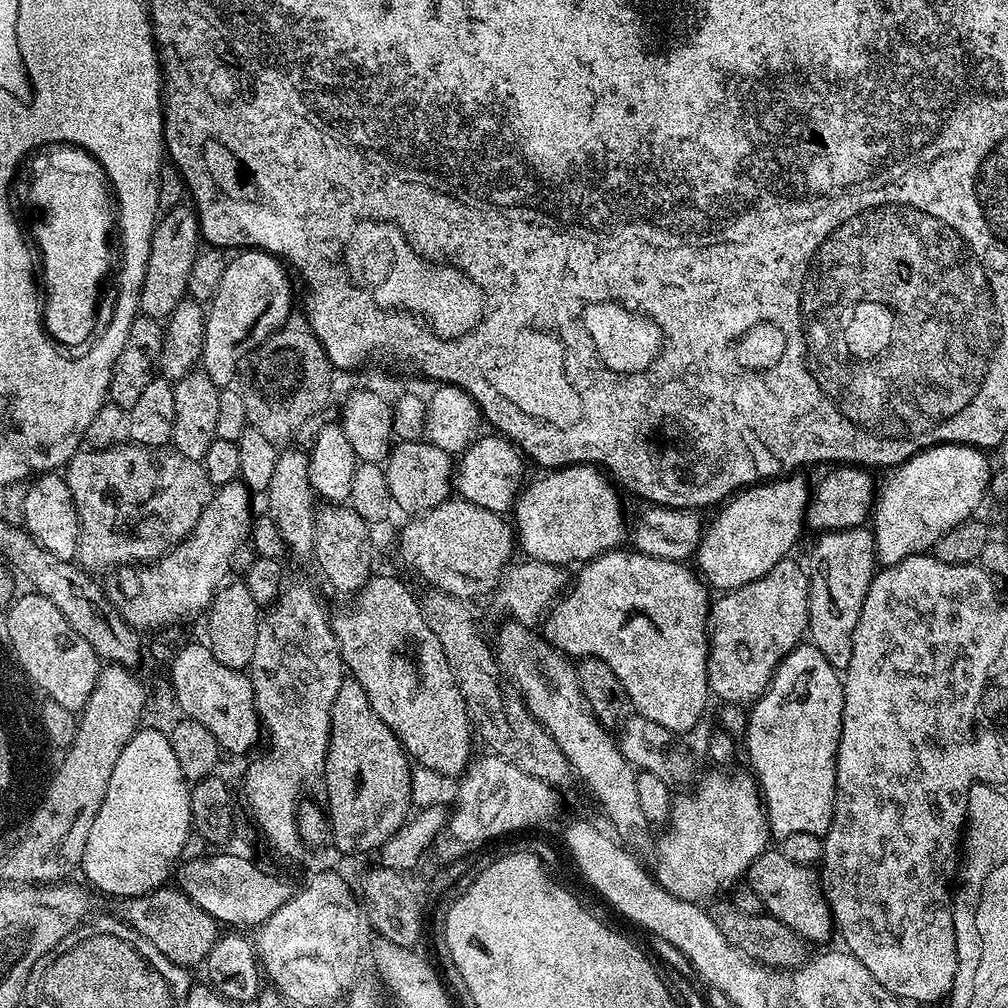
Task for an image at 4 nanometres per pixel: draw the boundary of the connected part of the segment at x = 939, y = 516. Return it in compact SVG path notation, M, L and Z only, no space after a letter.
M937 444L917 452L891 473L888 485L879 489L870 516L870 531L876 537L876 559L887 566L902 562L907 556L918 556L935 549L938 538L963 520L973 519L976 507L984 500L990 488L990 467L983 451L967 444Z

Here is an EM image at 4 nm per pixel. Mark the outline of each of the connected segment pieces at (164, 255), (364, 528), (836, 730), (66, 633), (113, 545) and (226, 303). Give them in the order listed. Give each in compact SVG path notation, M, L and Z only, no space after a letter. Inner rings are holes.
M191 207L169 208L156 221L150 242L150 262L140 291L140 312L152 320L163 321L185 299L190 278L190 266L201 247L200 219Z
M326 504L315 513L316 532L313 555L325 578L336 591L353 595L363 588L372 576L372 544L370 528L350 506Z
M801 642L790 654L784 656L772 680L768 684L767 690L760 695L760 699L751 705L752 713L748 716L748 729L744 732L744 744L748 747L748 764L753 776L756 777L756 783L760 786L760 795L764 801L764 811L768 814L768 826L771 835L776 838L783 838L790 834L814 834L823 837L828 831L832 821L832 807L836 804L836 751L838 742L842 734L842 710L844 709L844 682L841 673L836 670L822 656L820 649L816 648L811 642Z
M34 592L22 594L20 604L13 609L11 631L13 644L32 676L52 692L58 706L69 714L79 713L86 706L102 667L94 646L72 629L50 598L37 599Z
M131 442L77 452L63 469L62 477L69 486L76 509L79 536L75 559L89 574L159 560L192 533L202 510L212 501L214 491L201 461L186 458L167 447L147 448L145 444Z
M240 250L233 256L204 317L202 371L218 386L231 385L228 383L233 383L244 357L270 333L285 327L292 312L293 277L280 257L259 250Z

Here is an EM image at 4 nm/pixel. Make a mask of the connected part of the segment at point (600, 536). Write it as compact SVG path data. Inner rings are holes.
M569 464L567 468L548 470L540 475L544 476L538 477L533 484L531 481L516 497L514 505L514 540L527 559L561 566L580 566L604 552L619 549L623 540L625 543L626 524L624 528L624 508L620 505L619 496L621 493L607 472L594 464Z

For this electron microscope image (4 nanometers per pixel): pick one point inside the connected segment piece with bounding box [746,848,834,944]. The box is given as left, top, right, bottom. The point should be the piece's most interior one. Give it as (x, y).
(790, 892)

